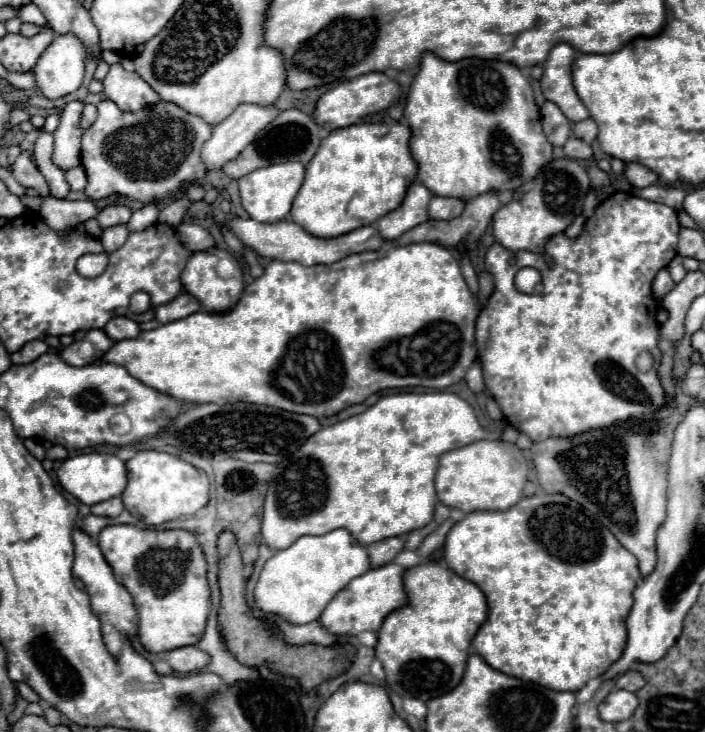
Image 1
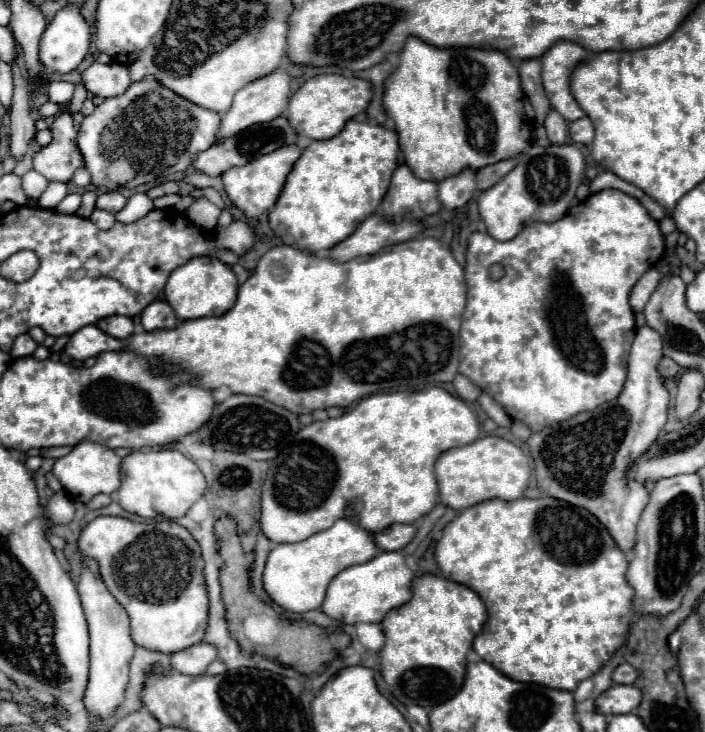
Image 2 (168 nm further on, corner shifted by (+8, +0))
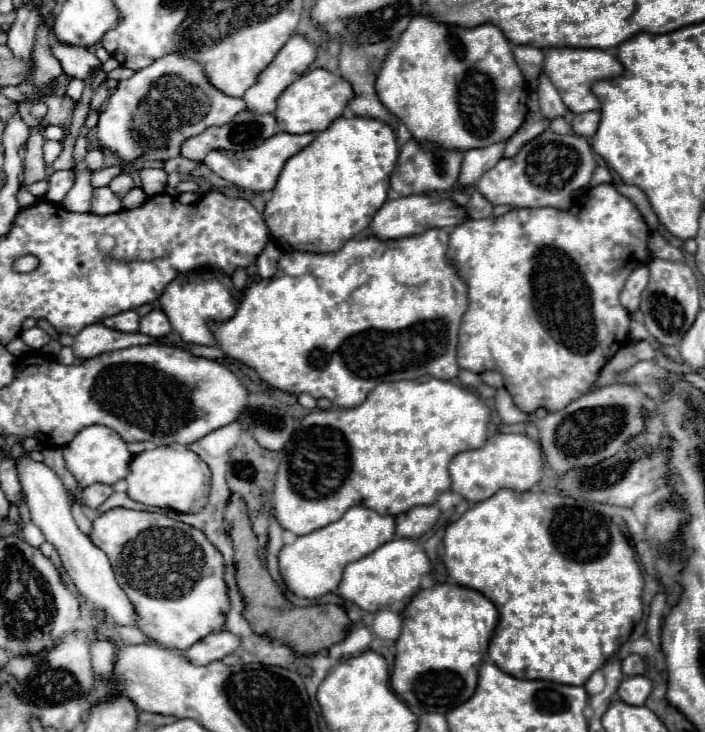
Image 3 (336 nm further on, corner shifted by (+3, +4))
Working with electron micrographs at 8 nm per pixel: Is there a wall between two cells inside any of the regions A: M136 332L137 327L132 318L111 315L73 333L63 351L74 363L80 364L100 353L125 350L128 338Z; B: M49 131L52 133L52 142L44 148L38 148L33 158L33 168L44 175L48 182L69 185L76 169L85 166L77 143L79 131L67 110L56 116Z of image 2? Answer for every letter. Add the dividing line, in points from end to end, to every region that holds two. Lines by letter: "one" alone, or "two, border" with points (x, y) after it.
A: two, border (94, 324), (110, 335), (126, 340)
B: one

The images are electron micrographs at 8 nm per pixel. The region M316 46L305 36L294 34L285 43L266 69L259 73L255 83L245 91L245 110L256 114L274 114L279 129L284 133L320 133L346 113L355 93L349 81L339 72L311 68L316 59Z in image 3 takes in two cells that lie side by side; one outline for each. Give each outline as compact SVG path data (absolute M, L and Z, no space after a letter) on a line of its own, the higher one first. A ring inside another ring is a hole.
M294 34L293 38L289 38L285 46L279 50L279 53L273 58L269 66L259 73L255 83L245 91L242 98L245 101L245 110L256 114L275 114L278 97L298 77L301 77L311 69L313 62L315 62L316 54L316 46L312 42L307 40L305 36Z
M311 68L289 85L277 99L275 117L279 129L284 133L304 134L320 133L328 129L333 121L346 113L355 93L349 81L343 79L339 72L324 68Z

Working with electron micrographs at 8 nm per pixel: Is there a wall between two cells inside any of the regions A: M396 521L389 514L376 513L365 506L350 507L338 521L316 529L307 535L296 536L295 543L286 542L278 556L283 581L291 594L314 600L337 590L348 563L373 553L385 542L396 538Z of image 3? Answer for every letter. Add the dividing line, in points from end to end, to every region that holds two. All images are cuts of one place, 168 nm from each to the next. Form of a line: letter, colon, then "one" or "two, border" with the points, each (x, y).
A: one

